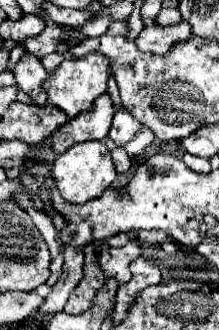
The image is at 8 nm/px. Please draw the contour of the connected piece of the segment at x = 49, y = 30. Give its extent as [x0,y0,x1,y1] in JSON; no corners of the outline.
[21,21,65,59]

